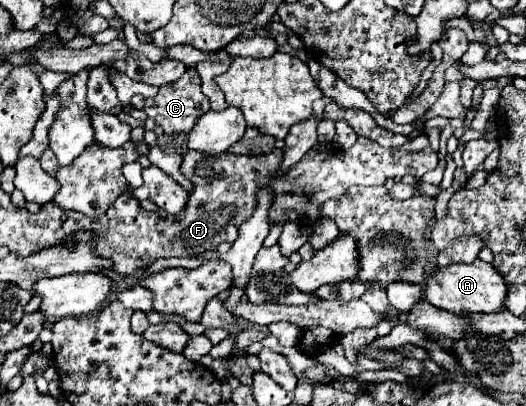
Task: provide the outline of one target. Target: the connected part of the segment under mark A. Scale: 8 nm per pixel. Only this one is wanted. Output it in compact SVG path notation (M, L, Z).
M474 259L472 263L454 263L446 267L434 267L434 273L426 279L424 297L442 307L446 311L466 311L466 313L494 313L504 305L506 283L502 283L502 275L494 273L492 263L482 259Z

